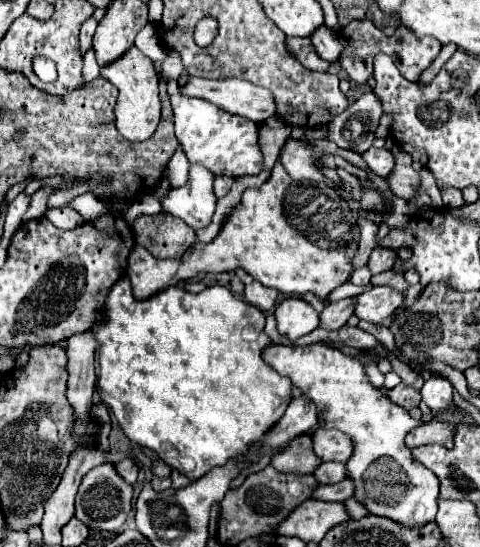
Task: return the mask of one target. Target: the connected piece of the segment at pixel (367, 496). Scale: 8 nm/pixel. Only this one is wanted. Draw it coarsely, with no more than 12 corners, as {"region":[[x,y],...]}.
{"region":[[322,343],[264,357],[310,393],[370,513],[436,517],[438,479],[404,445],[422,421]]}

